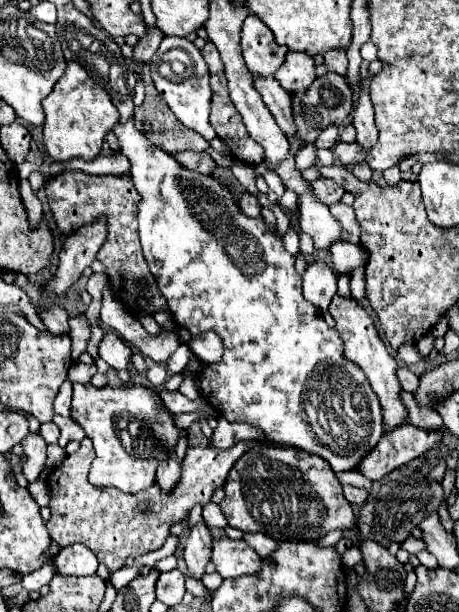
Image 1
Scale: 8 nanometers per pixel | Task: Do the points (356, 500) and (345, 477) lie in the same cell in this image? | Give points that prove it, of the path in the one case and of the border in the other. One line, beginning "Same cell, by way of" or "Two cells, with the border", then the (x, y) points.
Two cells, with the border (342, 485), (356, 486), (359, 488), (364, 488), (366, 491), (368, 491)

